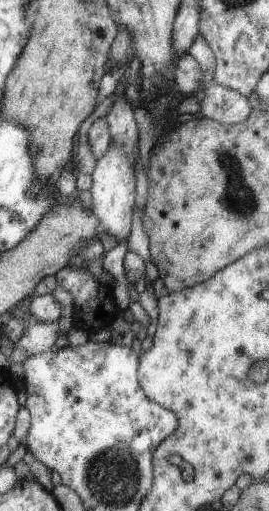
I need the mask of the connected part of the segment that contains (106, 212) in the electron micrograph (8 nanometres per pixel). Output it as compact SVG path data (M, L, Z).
M109 145L110 149L102 157L96 168L95 184L91 189L93 193L96 215L102 219L101 231L113 236L117 243L128 241L130 228L132 227L132 215L134 215L134 203L136 203L136 175L128 161L128 157L122 153L122 149Z

